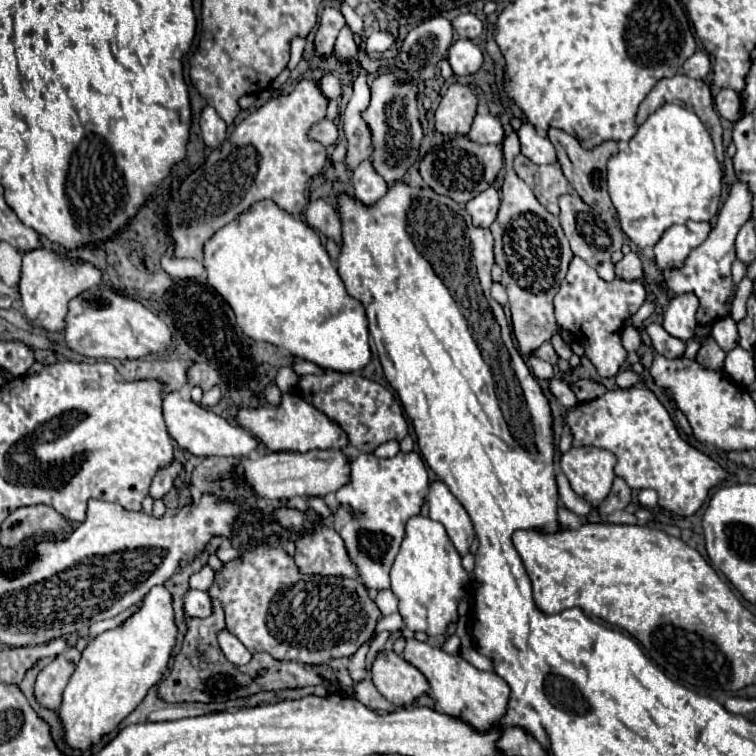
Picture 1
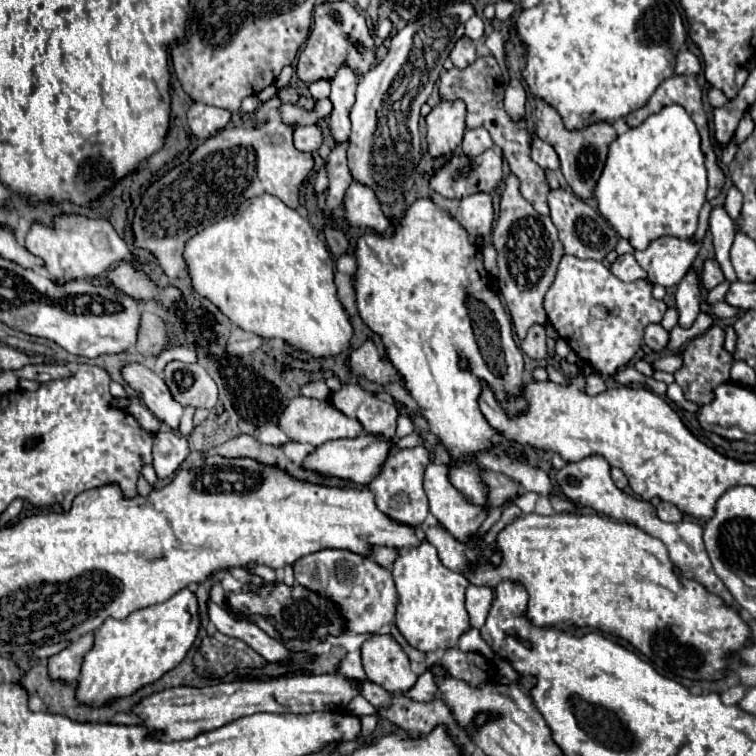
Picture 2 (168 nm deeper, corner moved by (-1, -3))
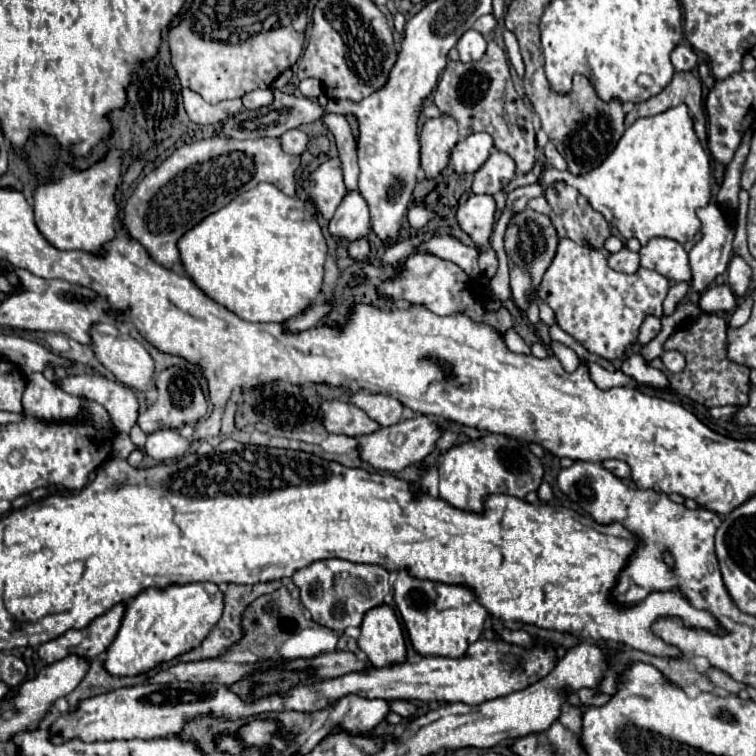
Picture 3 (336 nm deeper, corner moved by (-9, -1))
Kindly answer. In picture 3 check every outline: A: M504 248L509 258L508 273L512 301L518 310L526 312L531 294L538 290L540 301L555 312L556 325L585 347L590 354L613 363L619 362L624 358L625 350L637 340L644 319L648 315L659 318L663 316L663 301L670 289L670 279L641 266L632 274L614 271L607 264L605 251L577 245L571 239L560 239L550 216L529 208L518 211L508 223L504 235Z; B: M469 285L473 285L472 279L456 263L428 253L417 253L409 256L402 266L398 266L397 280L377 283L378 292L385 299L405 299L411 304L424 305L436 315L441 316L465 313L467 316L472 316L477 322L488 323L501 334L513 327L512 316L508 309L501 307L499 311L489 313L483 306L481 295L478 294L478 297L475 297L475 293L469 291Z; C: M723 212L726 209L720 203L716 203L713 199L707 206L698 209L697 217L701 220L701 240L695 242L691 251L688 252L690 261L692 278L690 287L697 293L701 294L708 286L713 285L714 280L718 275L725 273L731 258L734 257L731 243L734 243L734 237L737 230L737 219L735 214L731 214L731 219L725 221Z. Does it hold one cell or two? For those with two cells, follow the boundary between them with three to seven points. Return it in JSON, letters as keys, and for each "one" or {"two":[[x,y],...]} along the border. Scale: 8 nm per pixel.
{"A":{"two":[[560,239],[552,259],[538,284],[538,289]]},"B":"one","C":"one"}

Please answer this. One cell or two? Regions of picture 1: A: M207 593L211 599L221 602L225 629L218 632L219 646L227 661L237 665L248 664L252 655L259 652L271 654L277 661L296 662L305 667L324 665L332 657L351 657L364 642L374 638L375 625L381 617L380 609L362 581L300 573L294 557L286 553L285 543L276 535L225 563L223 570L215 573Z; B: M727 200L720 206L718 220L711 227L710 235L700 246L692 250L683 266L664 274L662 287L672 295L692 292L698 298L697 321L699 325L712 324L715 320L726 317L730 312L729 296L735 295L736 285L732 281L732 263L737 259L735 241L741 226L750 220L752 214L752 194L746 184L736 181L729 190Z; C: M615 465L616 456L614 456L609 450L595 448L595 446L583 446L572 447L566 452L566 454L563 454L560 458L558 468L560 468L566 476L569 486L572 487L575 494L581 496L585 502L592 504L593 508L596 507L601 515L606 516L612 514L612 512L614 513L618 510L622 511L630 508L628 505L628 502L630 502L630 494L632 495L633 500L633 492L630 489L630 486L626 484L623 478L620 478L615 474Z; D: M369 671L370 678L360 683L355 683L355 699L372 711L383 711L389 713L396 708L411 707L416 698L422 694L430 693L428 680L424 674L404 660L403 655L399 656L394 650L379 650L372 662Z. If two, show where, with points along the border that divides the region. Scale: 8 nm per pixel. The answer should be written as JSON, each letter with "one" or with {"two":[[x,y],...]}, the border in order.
{"A":{"two":[[225,629],[239,641],[252,654]]},"B":"one","C":{"two":[[616,475],[612,480],[607,495],[596,507]]},"D":{"two":[[370,677],[377,690],[395,708]]}}

